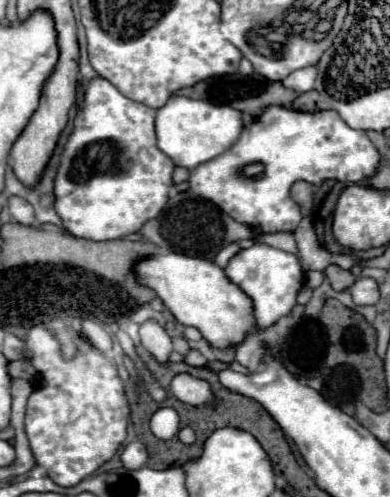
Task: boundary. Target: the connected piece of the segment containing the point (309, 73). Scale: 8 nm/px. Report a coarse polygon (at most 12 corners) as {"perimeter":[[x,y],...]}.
{"perimeter":[[317,66],[291,72],[283,86],[303,94],[313,90]]}

